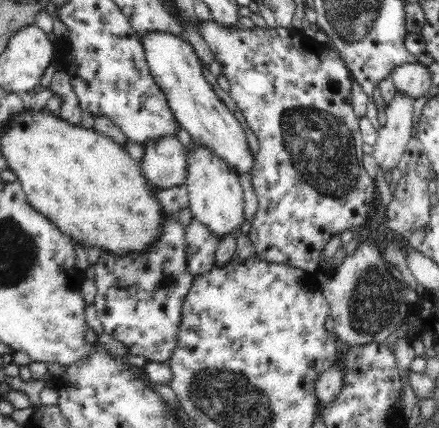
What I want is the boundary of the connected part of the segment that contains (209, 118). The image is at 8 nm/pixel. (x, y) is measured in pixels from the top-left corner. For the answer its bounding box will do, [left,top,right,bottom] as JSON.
[139,30,253,172]

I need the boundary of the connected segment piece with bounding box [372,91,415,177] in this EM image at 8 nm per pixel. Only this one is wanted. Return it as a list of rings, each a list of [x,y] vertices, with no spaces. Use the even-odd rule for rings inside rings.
[[[397,91],[385,106],[386,124],[378,127],[378,140],[373,146],[372,155],[388,177],[413,133],[414,102],[414,98]]]

